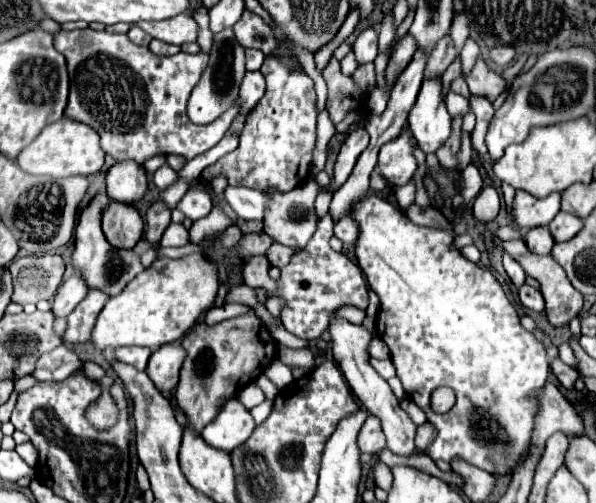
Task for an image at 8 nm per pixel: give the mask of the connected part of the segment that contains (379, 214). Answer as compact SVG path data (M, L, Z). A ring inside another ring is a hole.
M374 194L356 200L348 216L358 224L358 264L368 286L380 298L380 312L376 316L378 336L390 348L390 358L406 396L426 412L428 422L438 432L426 448L426 454L432 460L444 462L460 458L500 476L512 474L532 450L538 400L550 378L546 348L520 326L518 312L494 274L460 254L450 230L416 226L396 206ZM440 386L450 386L456 392L456 404L446 414L434 414L430 410L430 394Z

